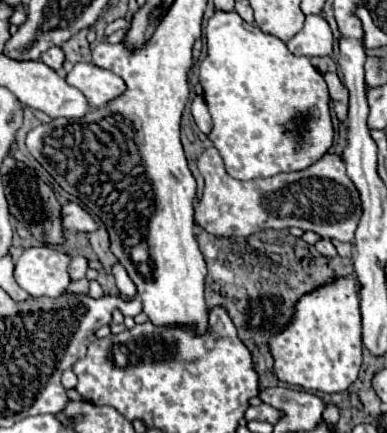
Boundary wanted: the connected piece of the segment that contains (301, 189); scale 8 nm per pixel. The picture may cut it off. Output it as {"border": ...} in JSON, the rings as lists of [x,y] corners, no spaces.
{"border":[[[212,146],[206,148],[198,158],[198,170],[204,176],[206,186],[202,200],[198,200],[194,206],[194,220],[208,234],[244,238],[268,228],[284,230],[298,226],[302,230],[312,230],[322,238],[354,244],[354,232],[362,216],[362,202],[356,186],[346,174],[344,160],[338,154],[324,154],[318,162],[302,172],[240,182],[228,176],[220,152]]]}

